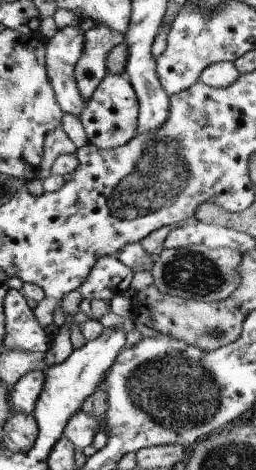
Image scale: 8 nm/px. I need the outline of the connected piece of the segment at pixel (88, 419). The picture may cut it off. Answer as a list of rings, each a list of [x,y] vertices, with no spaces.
[[[78,409],[64,427],[63,436],[74,445],[75,451],[83,451],[85,447],[93,445],[96,433],[103,429],[103,423],[96,417]]]

